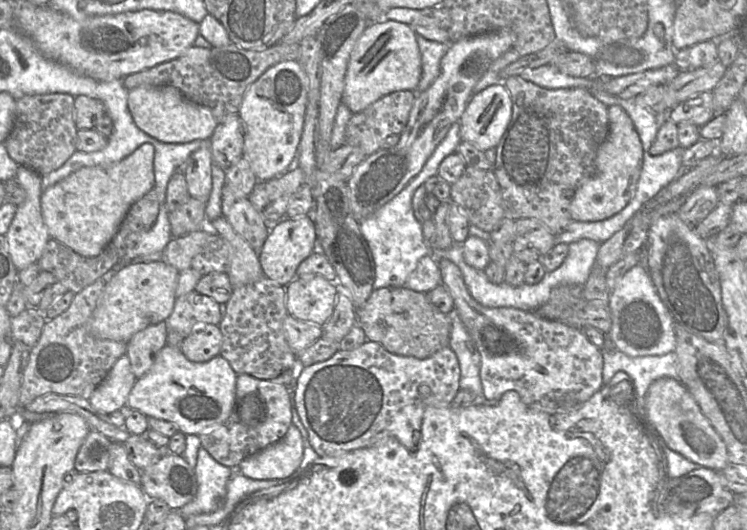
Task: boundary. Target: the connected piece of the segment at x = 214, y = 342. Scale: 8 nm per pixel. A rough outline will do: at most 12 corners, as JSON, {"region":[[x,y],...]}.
{"region":[[202,324],[181,345],[192,362],[220,355],[218,325]]}

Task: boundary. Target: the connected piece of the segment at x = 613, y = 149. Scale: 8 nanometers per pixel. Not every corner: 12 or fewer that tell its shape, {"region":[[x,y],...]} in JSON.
{"region":[[618,104],[594,173],[576,190],[573,221],[620,212],[633,198],[643,146]]}

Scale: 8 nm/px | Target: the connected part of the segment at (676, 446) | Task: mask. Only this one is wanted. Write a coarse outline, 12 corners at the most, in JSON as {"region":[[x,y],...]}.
{"region":[[680,381],[648,388],[646,420],[699,467],[730,464],[722,438]]}

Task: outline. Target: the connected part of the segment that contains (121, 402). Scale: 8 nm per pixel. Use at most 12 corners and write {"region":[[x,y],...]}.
{"region":[[130,359],[116,361],[88,401],[104,414],[127,404],[136,380]]}

